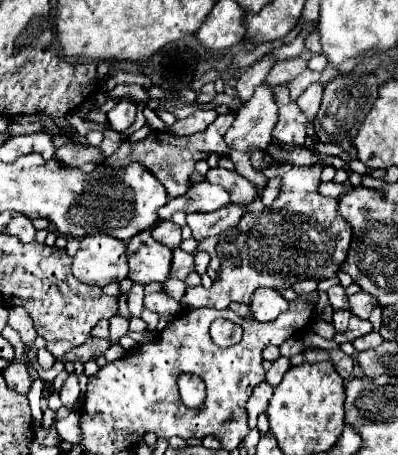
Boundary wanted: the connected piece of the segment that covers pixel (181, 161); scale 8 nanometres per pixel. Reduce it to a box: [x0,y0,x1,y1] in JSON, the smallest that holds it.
[102,112,234,198]

